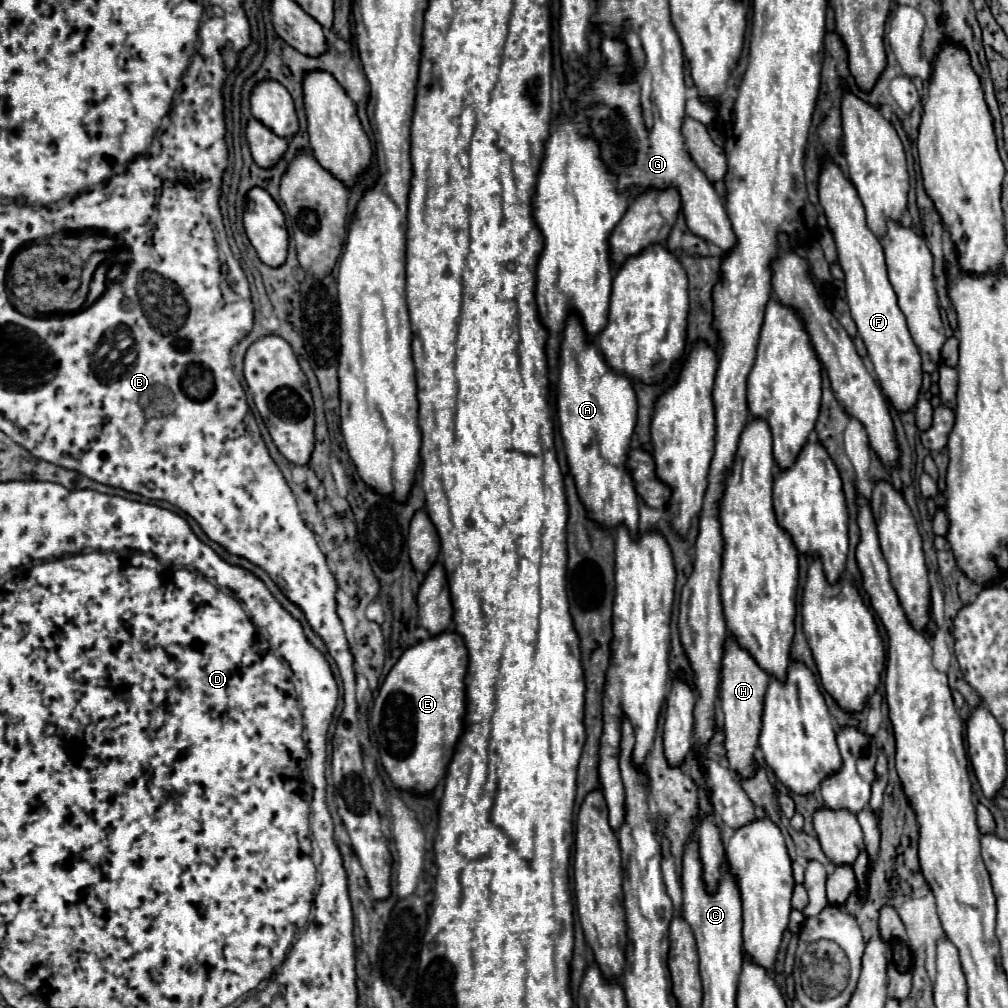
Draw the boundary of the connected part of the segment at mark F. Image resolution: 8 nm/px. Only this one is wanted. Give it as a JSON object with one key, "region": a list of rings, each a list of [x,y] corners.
{"region":[[[834,162],[828,164],[828,168],[824,168],[824,176],[820,176],[820,206],[834,234],[838,262],[846,274],[846,300],[858,326],[858,334],[874,364],[880,388],[896,412],[908,412],[916,406],[922,388],[920,354],[904,324],[904,316],[900,316],[900,308],[896,308],[896,294],[892,292],[892,284],[888,284],[880,240],[866,226],[866,212],[856,188]]]}

